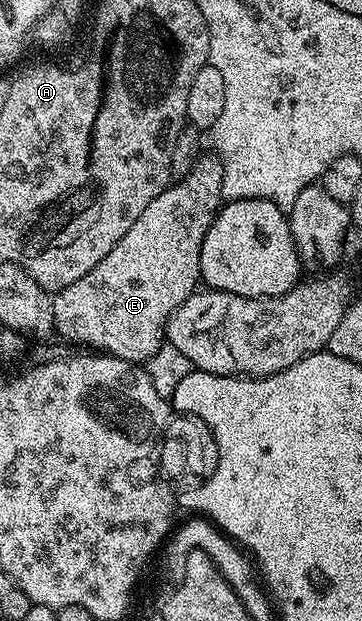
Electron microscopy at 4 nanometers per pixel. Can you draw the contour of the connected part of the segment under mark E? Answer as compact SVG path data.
M216 154L202 155L185 177L170 183L163 194L159 194L159 198L155 198L155 202L151 202L139 218L135 218L135 226L131 226L131 230L115 242L111 254L107 254L103 262L52 297L56 335L73 344L86 344L89 347L86 349L118 356L134 366L150 360L155 350L166 343L165 323L169 315L198 291L201 251L205 248L205 239L208 236L210 239L213 220L223 207L222 184L223 166Z

